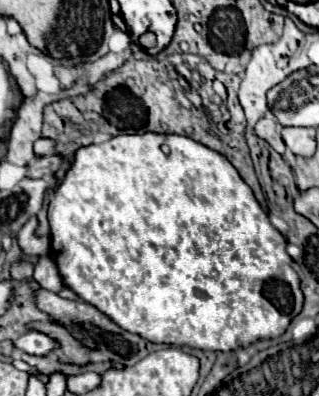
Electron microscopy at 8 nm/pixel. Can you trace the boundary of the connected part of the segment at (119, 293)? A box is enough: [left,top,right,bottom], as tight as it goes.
[49,134,303,352]

